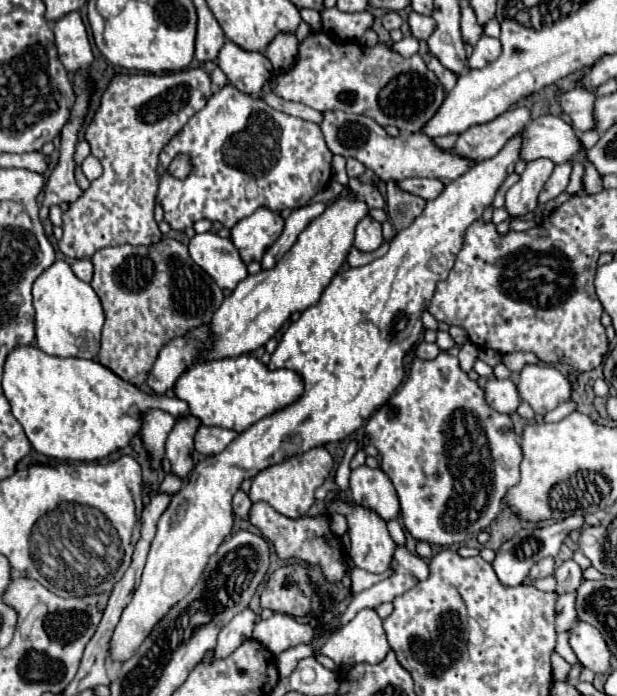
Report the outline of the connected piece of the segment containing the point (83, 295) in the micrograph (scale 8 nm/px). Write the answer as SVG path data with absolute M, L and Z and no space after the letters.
M56 261L34 283L36 309L36 345L56 357L84 357L94 359L100 351L100 333L104 325L104 311L96 291L80 281L68 261Z

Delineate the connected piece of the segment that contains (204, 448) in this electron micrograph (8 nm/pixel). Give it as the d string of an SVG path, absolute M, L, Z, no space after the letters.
M202 425L194 437L194 447L202 455L216 455L228 447L230 441L238 437L236 431L228 431L222 427L206 427Z

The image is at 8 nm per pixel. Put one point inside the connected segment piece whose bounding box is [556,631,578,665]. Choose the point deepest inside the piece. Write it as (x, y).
(563, 648)

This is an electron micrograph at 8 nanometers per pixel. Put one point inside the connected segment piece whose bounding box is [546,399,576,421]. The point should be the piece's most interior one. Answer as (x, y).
(563, 409)

